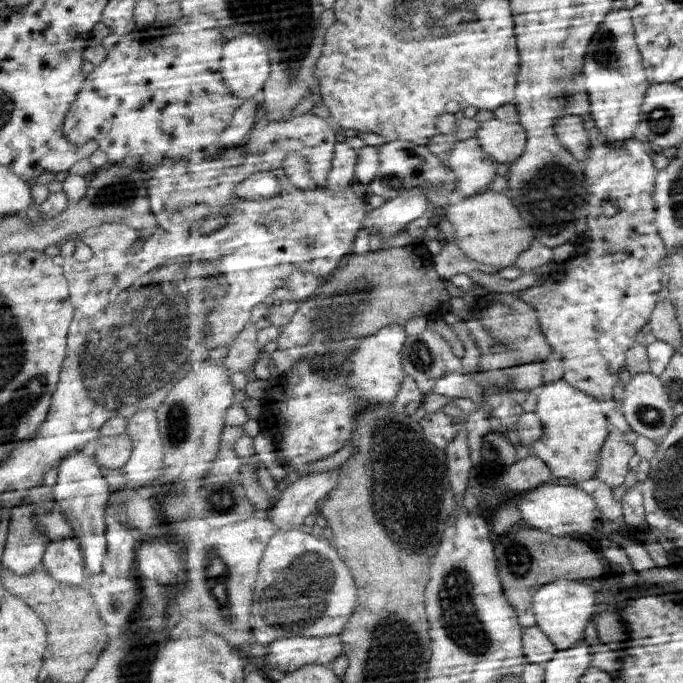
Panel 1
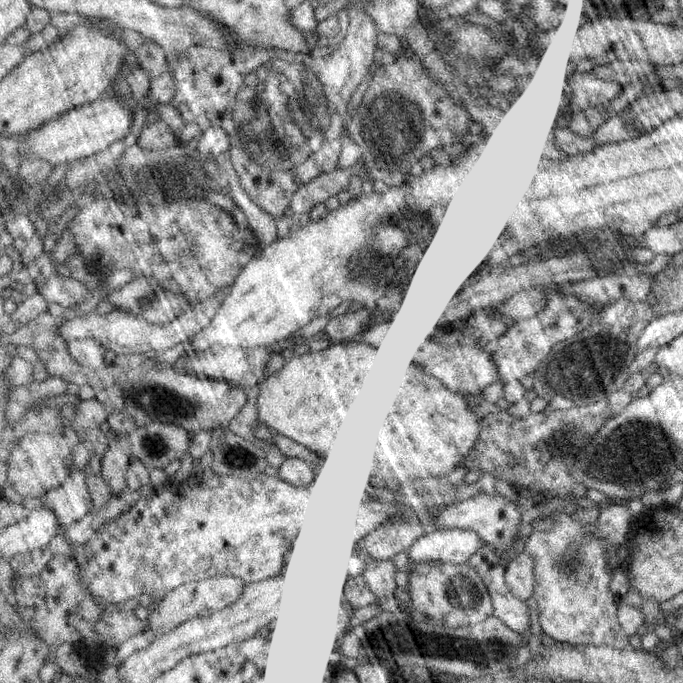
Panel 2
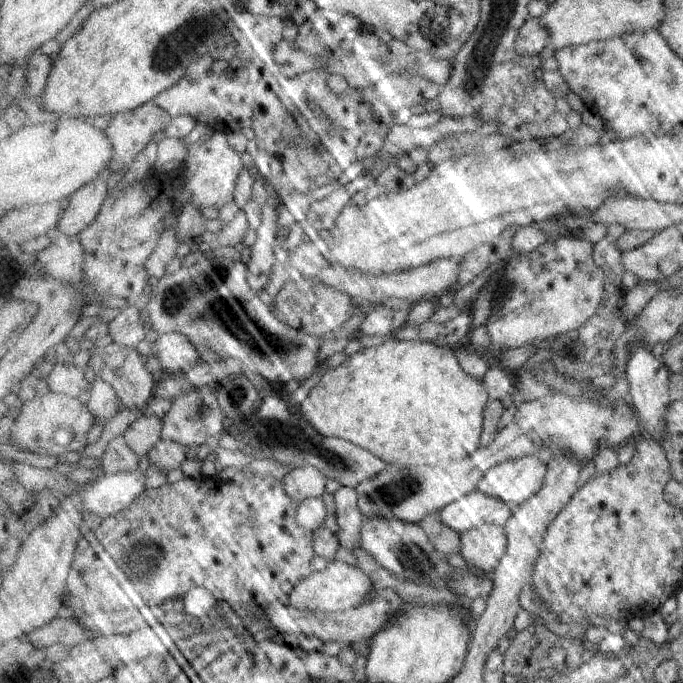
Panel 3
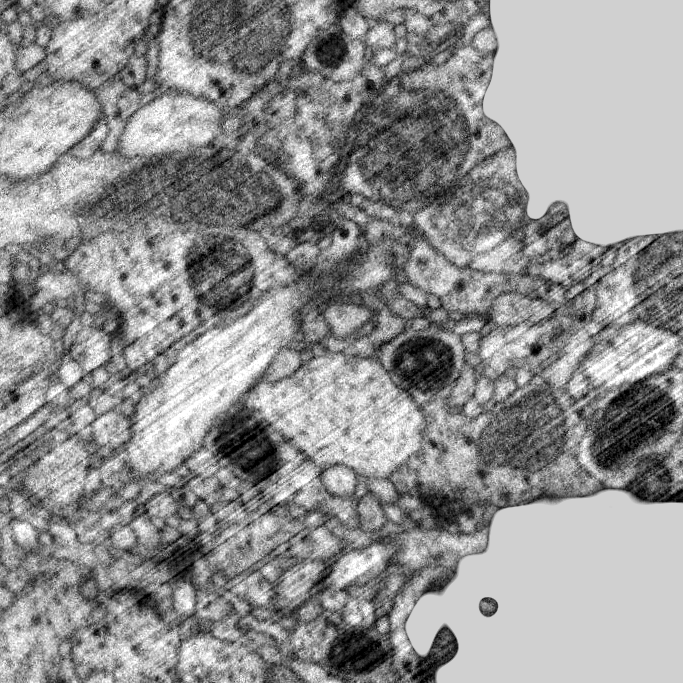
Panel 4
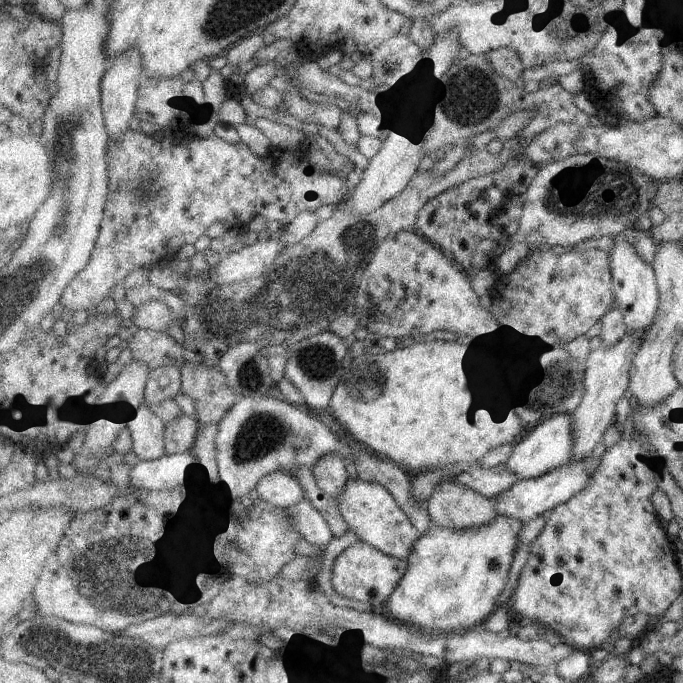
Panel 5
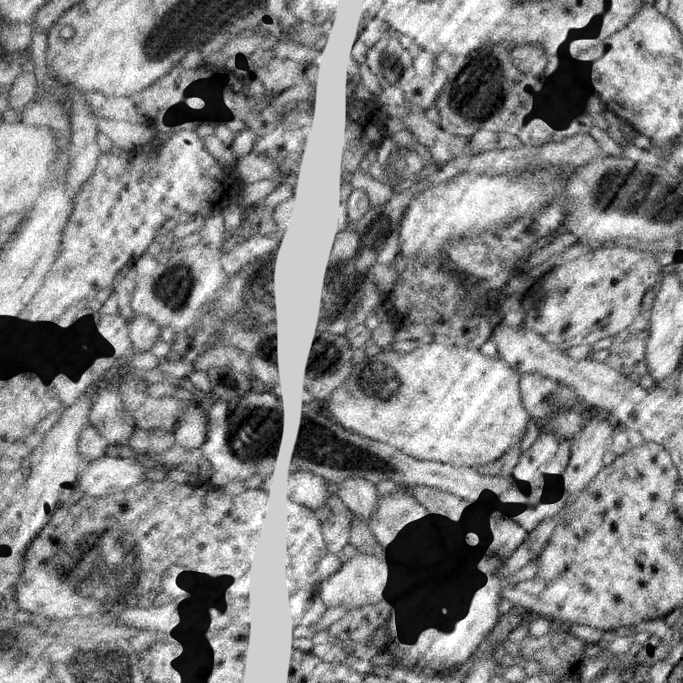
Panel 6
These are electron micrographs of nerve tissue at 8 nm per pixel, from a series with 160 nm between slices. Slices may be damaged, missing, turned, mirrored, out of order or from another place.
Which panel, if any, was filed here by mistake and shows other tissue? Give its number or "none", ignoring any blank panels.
1

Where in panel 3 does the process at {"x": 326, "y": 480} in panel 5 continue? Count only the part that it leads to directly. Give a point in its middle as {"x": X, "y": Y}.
{"x": 351, "y": 520}

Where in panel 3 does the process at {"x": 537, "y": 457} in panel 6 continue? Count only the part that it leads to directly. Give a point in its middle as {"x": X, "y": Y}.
{"x": 516, "y": 481}

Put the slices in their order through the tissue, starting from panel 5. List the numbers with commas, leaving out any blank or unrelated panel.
5, 6, 3, 2, 4

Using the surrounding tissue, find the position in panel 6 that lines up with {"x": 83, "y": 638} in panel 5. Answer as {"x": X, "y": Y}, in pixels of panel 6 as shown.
{"x": 51, "y": 634}

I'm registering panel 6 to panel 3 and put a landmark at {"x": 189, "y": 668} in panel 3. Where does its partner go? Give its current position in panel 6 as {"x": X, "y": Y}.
{"x": 161, "y": 665}

